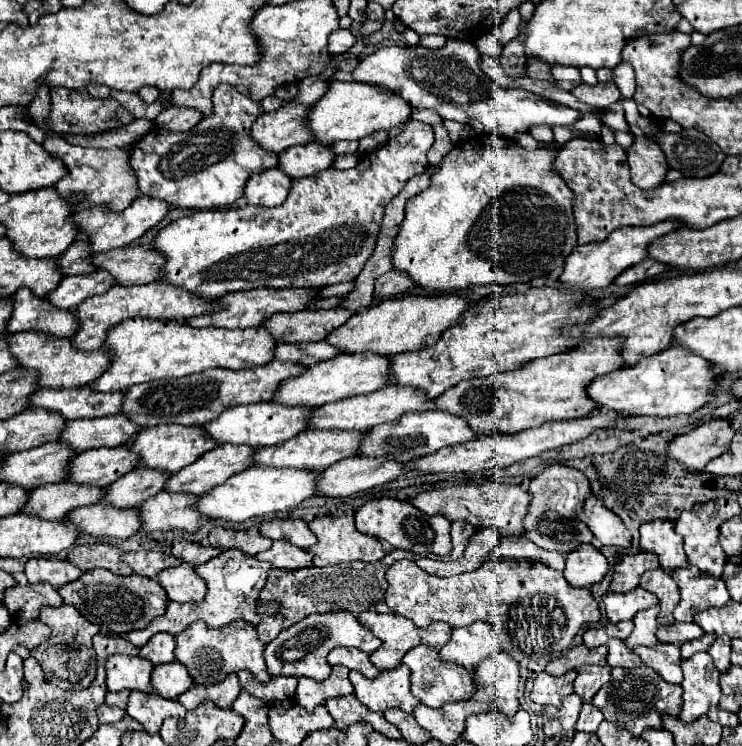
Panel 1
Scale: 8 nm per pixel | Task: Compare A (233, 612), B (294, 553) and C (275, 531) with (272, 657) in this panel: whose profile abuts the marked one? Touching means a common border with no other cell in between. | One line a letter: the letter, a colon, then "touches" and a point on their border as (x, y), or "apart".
A: apart
B: apart
C: apart

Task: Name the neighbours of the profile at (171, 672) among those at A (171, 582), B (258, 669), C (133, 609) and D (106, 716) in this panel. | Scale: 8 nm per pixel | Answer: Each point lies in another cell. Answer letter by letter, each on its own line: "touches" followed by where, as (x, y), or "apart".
A: apart
B: touches (187, 670)
C: apart
D: apart

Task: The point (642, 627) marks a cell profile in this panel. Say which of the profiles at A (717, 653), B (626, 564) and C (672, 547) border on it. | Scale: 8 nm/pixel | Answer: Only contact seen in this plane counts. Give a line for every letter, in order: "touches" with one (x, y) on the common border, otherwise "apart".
A: apart
B: apart
C: apart

